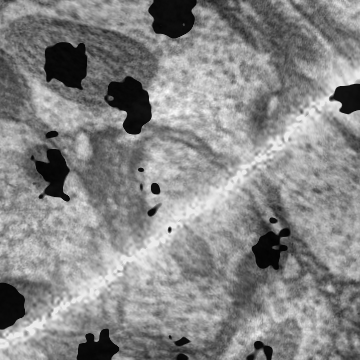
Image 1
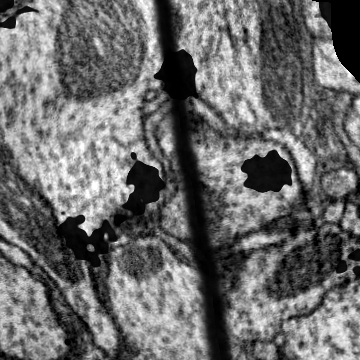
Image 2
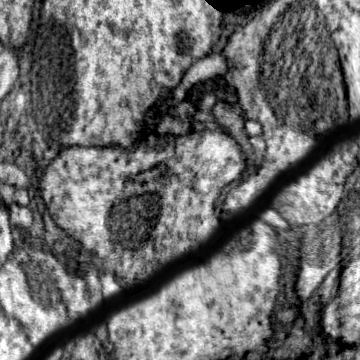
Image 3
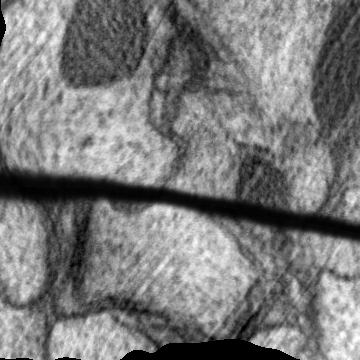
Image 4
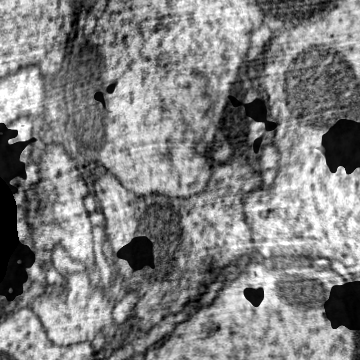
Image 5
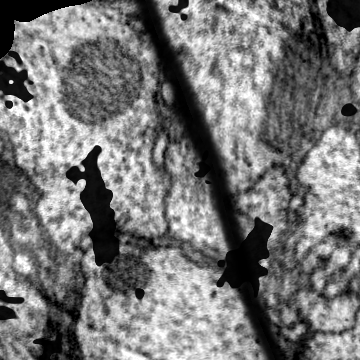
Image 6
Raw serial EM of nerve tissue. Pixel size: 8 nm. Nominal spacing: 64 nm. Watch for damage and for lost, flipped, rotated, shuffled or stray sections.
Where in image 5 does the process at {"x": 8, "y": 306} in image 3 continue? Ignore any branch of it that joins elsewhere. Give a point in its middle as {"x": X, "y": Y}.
{"x": 73, "y": 312}

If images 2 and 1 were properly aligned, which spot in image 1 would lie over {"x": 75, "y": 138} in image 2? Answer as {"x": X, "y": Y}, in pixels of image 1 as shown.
{"x": 193, "y": 70}

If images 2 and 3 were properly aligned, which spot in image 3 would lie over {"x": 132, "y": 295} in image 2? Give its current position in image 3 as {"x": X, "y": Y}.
{"x": 244, "y": 276}

